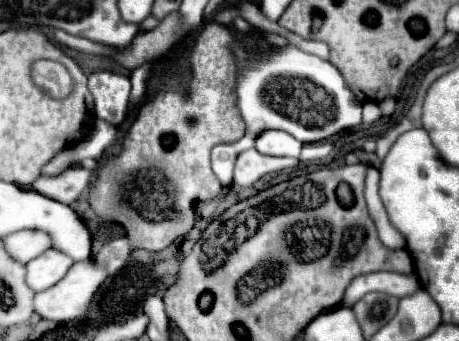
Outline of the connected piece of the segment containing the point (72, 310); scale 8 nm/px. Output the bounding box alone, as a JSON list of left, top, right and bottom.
[34,259,108,323]

